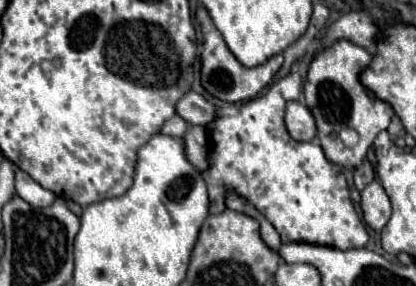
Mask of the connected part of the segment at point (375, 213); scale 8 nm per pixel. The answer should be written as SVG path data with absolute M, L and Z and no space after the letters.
M373 180L361 190L361 210L367 226L371 226L377 232L383 230L391 216L391 202L377 180Z

